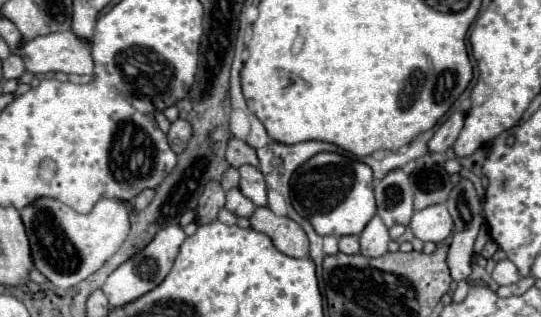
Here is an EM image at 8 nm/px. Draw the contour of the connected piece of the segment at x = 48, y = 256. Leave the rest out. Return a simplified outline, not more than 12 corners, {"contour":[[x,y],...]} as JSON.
{"contour":[[58,199],[20,211],[34,267],[68,289],[96,273],[130,231],[128,207],[86,215]]}

